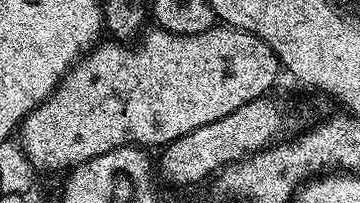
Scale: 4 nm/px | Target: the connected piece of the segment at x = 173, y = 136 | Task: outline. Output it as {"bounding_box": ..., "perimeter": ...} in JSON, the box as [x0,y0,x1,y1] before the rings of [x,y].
{"bounding_box":[18,26,281,170],"perimeter":[[[152,26],[135,42],[117,42],[108,38],[97,43],[91,52],[85,52],[60,79],[60,85],[39,106],[24,115],[18,139],[37,170],[71,170],[98,154],[106,154],[127,144],[163,146],[182,138],[182,134],[198,130],[198,126],[218,122],[218,118],[234,114],[238,106],[271,93],[272,83],[281,72],[280,60],[270,46],[249,32],[213,26],[202,34],[183,36]]]}

